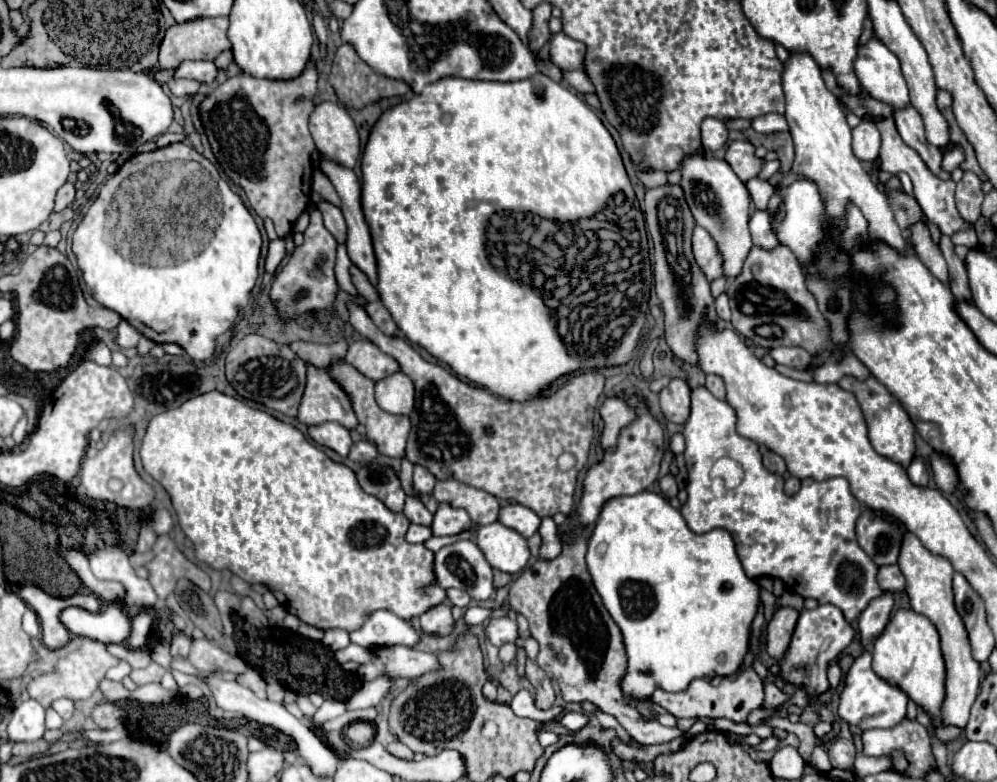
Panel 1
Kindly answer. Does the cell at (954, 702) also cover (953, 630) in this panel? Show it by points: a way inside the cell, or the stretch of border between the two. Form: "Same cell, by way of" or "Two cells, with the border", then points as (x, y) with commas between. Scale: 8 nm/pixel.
Same cell, by way of (956, 667)

